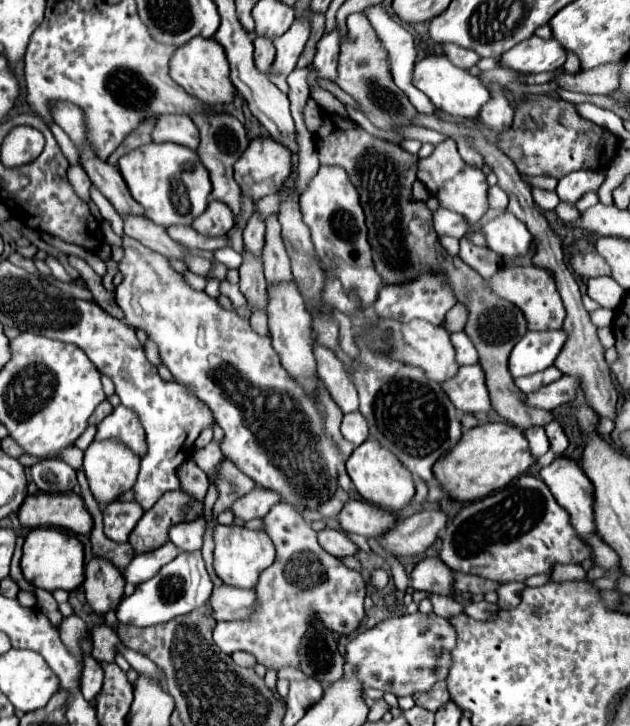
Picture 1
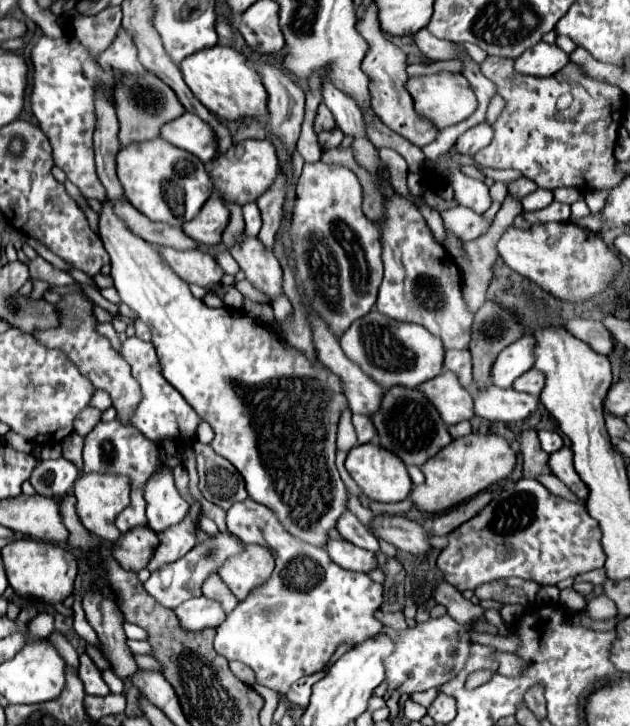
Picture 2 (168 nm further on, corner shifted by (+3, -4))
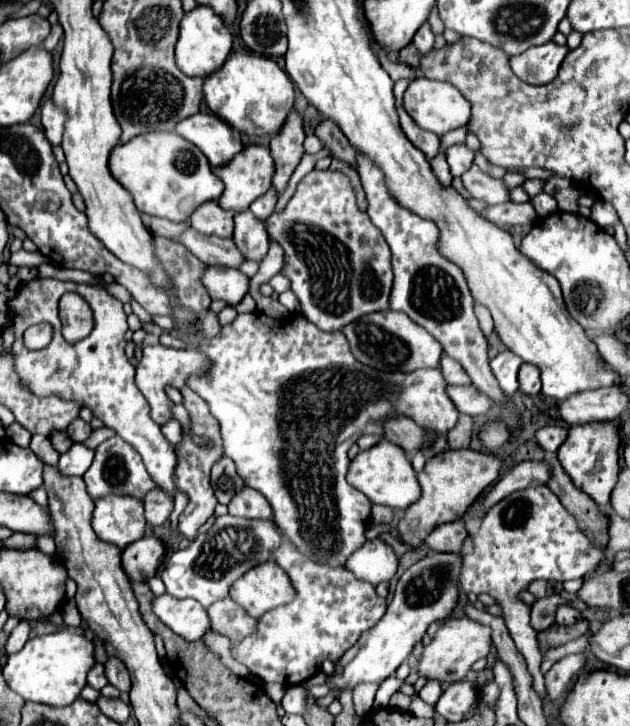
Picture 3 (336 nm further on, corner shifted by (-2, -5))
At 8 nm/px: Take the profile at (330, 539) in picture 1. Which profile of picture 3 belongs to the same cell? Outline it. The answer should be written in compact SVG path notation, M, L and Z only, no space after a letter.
M366 540L346 562L346 568L358 578L366 580L372 586L392 580L398 568L398 558L394 550L382 540Z

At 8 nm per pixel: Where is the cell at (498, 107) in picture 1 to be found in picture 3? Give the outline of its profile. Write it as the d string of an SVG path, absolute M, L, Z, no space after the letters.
M456 144L446 150L446 162L450 164L452 176L462 176L472 166L472 160L474 152L466 144Z

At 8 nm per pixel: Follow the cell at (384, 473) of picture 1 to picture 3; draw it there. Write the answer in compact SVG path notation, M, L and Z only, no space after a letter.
M380 440L370 450L364 450L354 458L354 462L350 464L348 482L352 482L360 492L364 492L370 502L384 504L390 508L404 510L420 498L420 484L406 452L388 440Z

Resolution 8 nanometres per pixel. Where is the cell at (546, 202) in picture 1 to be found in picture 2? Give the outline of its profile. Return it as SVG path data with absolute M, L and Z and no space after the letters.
M537 189L537 191L533 191L531 195L527 195L523 201L521 201L521 205L523 205L523 209L525 211L537 211L537 209L545 209L549 203L553 201L553 195L551 195L551 191L547 191L547 189Z

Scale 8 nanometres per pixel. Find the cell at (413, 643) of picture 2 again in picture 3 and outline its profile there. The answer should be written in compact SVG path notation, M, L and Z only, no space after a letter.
M468 616L464 618L450 618L446 624L442 624L432 638L432 642L424 648L424 656L418 662L416 672L428 680L438 680L438 682L458 682L466 676L470 666L478 658L486 658L492 646L492 630L486 624L480 624L476 620L470 620Z

